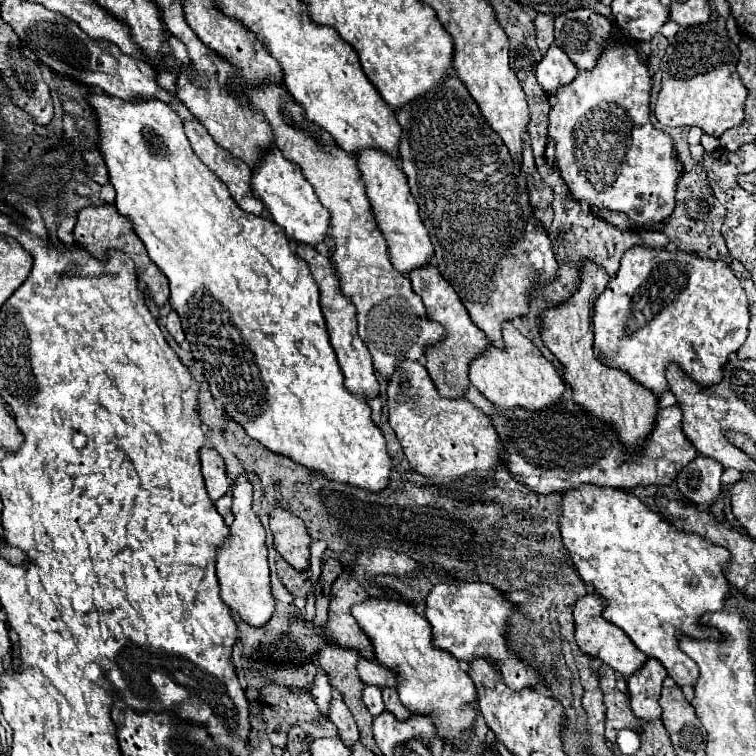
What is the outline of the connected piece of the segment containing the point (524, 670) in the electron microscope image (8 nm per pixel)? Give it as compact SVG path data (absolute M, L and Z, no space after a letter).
M437 584L425 598L425 618L431 624L433 630L433 646L449 652L457 660L473 660L473 658L485 658L501 672L505 678L505 684L513 690L531 688L535 684L541 684L541 678L535 670L525 666L517 656L509 652L505 646L505 628L507 618L513 616L515 610L511 602L503 598L503 594L493 588L491 584Z

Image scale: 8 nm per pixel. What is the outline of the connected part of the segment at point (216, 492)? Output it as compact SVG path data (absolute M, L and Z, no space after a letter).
M205 446L201 450L201 464L203 464L203 478L207 484L209 498L217 502L231 488L231 480L227 478L227 472L225 472L225 462L213 446Z

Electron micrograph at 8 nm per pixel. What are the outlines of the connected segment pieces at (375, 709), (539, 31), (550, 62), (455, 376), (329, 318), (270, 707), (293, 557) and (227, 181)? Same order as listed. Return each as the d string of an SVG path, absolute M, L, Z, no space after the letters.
M365 686L365 690L363 690L363 704L365 704L365 708L369 710L371 716L379 716L385 710L383 700L381 700L381 688Z
M537 14L533 18L537 46L539 46L541 52L545 52L553 44L553 40L555 40L555 36L553 36L553 18L555 16L549 16L549 14Z
M551 46L545 56L541 58L541 62L535 68L537 80L543 86L543 90L547 94L553 94L559 86L569 84L575 74L577 74L577 66L569 60L569 56L559 48L559 46Z
M425 264L423 268L409 272L407 276L411 280L413 292L421 296L429 320L439 322L447 332L445 340L439 340L437 344L429 344L429 348L425 348L425 360L427 360L425 368L427 368L427 372L429 372L431 380L435 382L441 396L463 398L463 392L469 386L469 376L467 376L469 374L469 362L487 348L487 336L473 324L473 320L467 314L467 308L459 300L457 292L437 272L437 268L433 264Z
M297 244L297 256L301 256L309 264L309 270L311 270L311 274L313 274L317 286L319 286L321 310L323 310L323 316L325 316L325 322L327 322L327 332L329 332L331 346L333 346L333 350L337 354L339 366L341 366L343 376L345 376L345 386L349 388L349 392L355 392L355 394L359 394L363 398L377 396L379 394L379 380L377 380L375 370L373 370L371 354L369 354L365 342L357 334L355 308L353 308L353 304L349 300L345 300L345 296L341 292L339 276L331 266L329 256L321 254L315 246L309 246L309 244Z
M267 686L259 694L259 704L261 704L261 710L263 710L263 720L267 724L267 736L269 736L273 746L281 746L281 748L285 746L287 730L291 726L301 726L313 738L319 738L319 736L339 736L337 728L319 714L317 704L313 702L309 690L295 690L295 692L291 692L287 688L283 688L283 686Z
M273 508L271 512L271 532L273 532L273 546L275 550L295 568L295 570L309 570L309 546L311 536L305 524L285 512L283 508Z
M161 90L161 92L157 92L157 98L163 100L165 104L169 104L173 110L179 112L179 116L181 116L181 120L183 120L183 124L185 124L185 134L187 134L187 138L189 138L189 142L191 142L193 152L195 152L195 154L199 156L199 160L201 160L201 162L203 162L203 164L205 164L213 174L217 174L217 178L219 178L219 180L229 188L229 194L233 196L233 200L237 202L237 206L241 206L241 210L245 210L245 212L249 212L249 214L261 216L263 210L265 210L265 206L261 204L261 200L259 200L257 196L253 196L253 192L251 192L251 188L249 188L251 168L249 168L245 162L233 158L233 156L231 156L229 152L225 152L221 146L217 146L217 144L211 140L209 132L199 124L199 120L197 120L195 116L191 116L191 112L187 112L187 108L183 108L183 104L177 102L169 92Z

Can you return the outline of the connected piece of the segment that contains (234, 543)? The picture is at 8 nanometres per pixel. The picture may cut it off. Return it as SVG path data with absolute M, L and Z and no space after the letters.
M239 476L233 482L233 514L235 520L229 526L231 534L223 546L217 550L217 580L221 586L223 602L235 610L241 620L251 626L263 626L275 608L275 600L271 596L269 586L269 564L267 564L267 546L265 546L265 528L257 514L251 508L253 502L253 484Z

